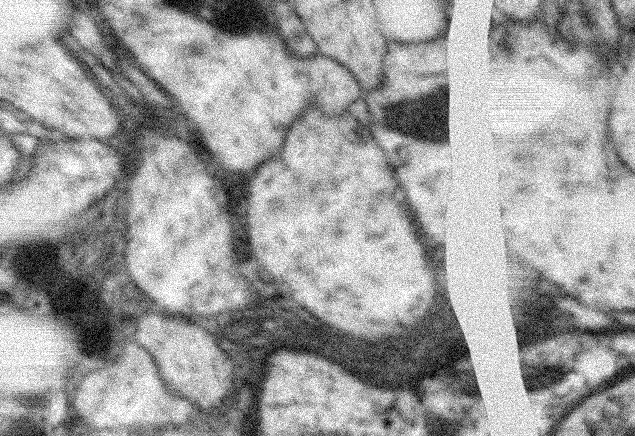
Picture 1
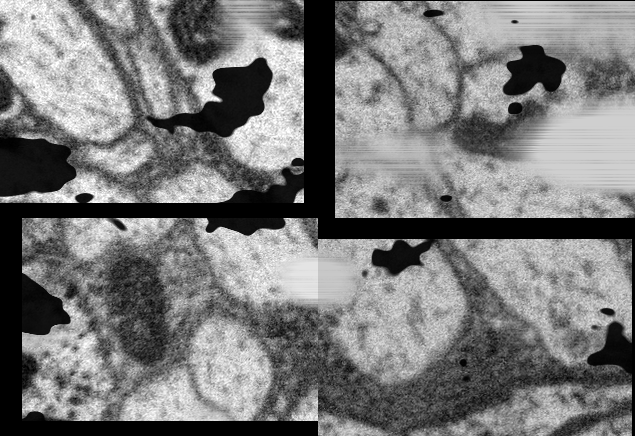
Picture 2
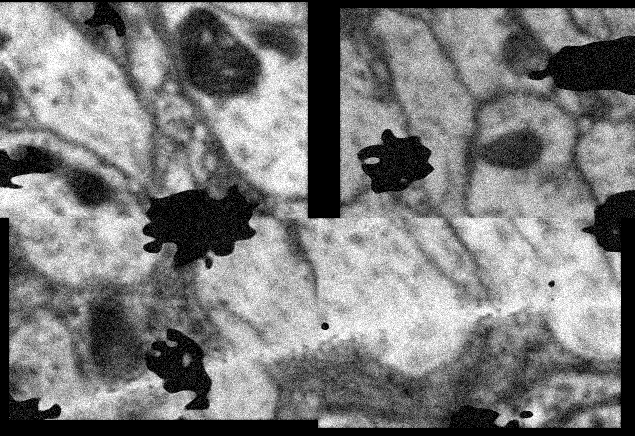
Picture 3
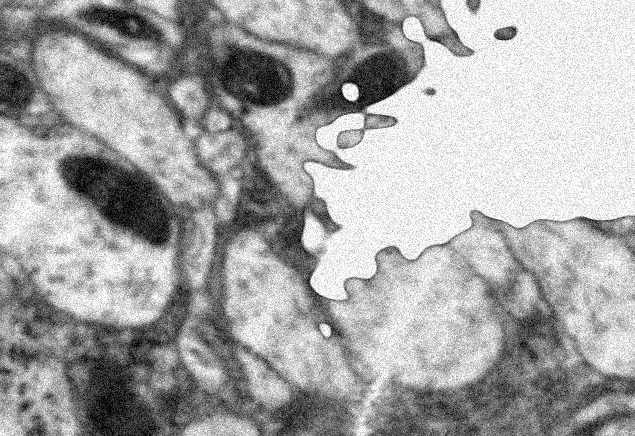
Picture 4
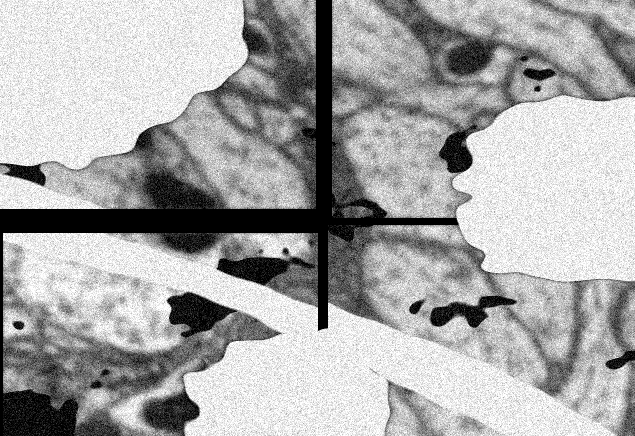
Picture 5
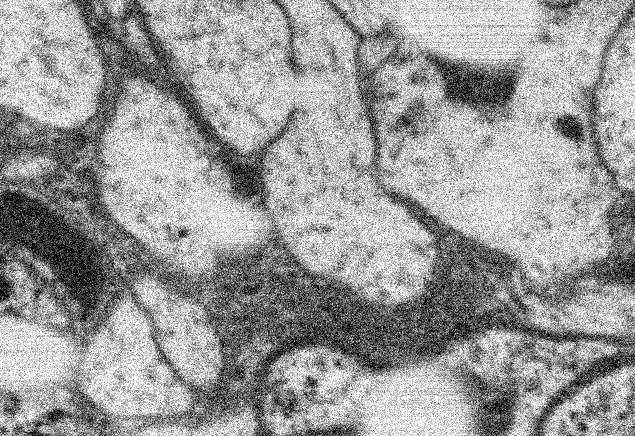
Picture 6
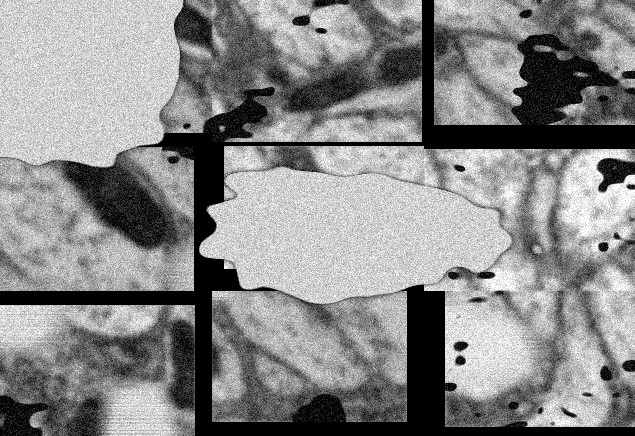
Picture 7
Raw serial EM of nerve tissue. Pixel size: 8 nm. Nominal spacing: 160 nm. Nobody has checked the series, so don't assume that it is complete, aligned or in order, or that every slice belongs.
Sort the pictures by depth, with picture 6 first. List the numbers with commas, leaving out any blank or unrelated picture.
6, 1, 2, 3, 4, 7, 5

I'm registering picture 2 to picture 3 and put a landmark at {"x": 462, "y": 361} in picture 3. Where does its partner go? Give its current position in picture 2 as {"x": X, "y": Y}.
{"x": 456, "y": 391}

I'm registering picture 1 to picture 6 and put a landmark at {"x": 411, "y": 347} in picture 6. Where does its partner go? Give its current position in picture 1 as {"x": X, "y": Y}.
{"x": 397, "y": 349}

